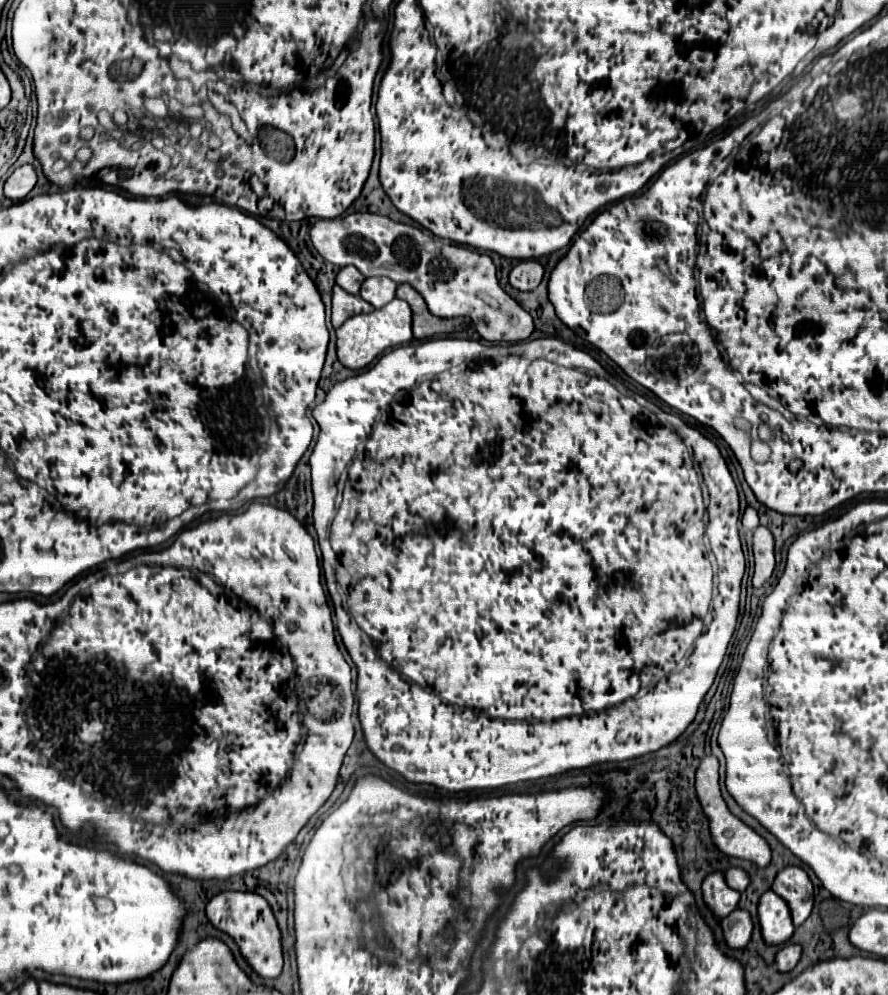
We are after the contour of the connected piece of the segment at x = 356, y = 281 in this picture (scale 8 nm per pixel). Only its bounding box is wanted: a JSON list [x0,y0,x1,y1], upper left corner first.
[335,266,365,294]

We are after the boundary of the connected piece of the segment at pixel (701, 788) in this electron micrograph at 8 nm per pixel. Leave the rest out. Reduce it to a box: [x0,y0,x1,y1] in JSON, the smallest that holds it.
[695,756,771,868]

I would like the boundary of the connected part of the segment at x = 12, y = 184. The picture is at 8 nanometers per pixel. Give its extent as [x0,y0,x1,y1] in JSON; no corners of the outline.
[5,164,37,200]

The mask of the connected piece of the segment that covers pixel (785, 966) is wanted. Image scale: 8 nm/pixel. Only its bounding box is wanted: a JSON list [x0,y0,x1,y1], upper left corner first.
[775,944,801,972]

